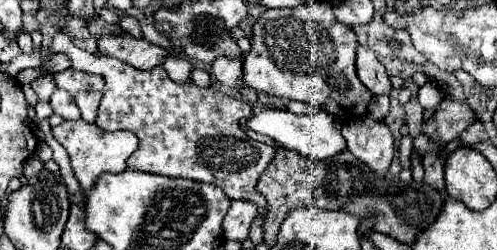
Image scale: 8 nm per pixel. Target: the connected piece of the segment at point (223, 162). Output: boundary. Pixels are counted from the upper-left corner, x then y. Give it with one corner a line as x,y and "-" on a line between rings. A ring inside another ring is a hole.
65,33
55,35
51,53
65,53
73,69
103,75
105,93
95,123
105,131
127,130
137,135
139,147
127,161
131,169
215,183
229,199
249,199
260,211
266,208
267,199
257,193
255,185
273,159
273,149
249,139
241,131
241,119
251,115
247,101
239,101
213,87
199,89
195,83
173,83
163,67
139,71
113,57
95,57
77,49

